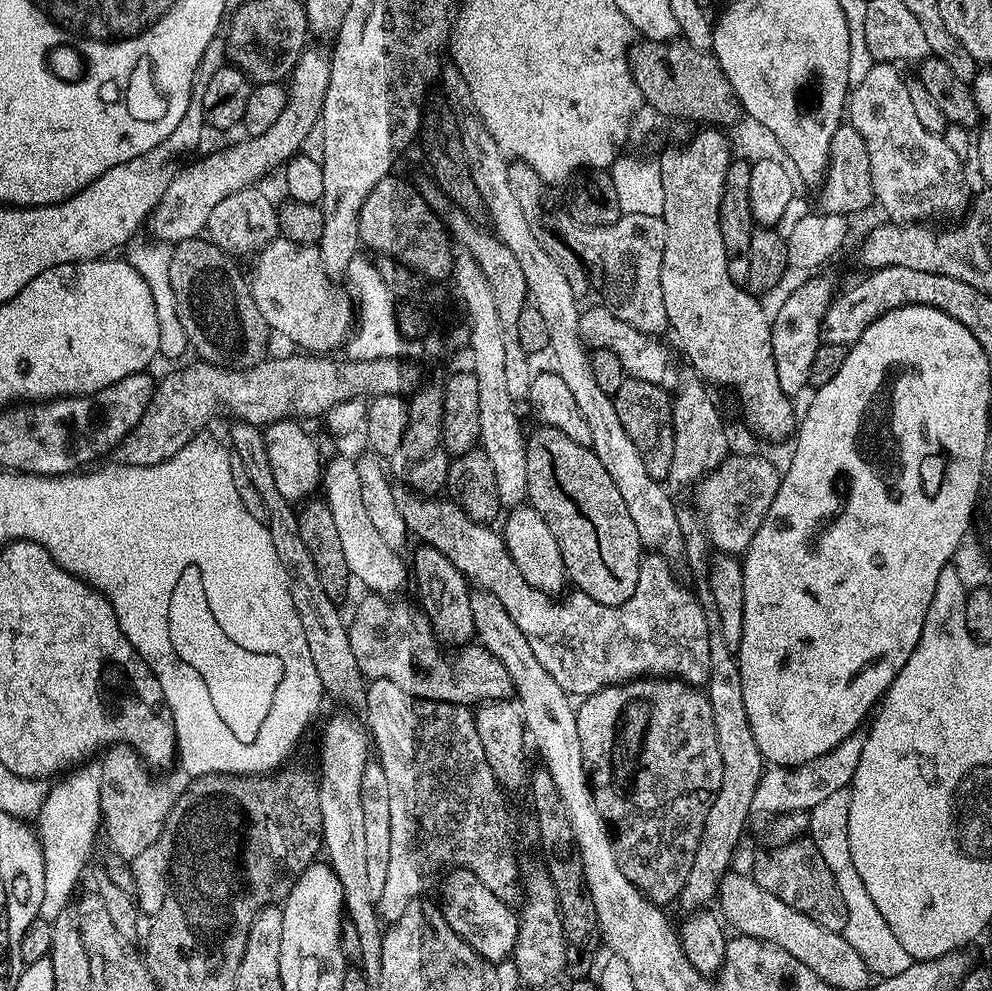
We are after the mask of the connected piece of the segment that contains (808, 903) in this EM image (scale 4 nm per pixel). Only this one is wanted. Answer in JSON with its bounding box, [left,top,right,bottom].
[750,838,846,932]

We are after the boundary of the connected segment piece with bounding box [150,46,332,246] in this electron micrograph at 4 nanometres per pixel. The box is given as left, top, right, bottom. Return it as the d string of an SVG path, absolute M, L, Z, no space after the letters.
M305 47L300 61L293 68L290 87L287 89L288 105L284 107L282 114L278 114L274 126L270 126L266 134L243 138L237 144L232 144L221 152L212 152L205 160L177 171L150 217L150 224L156 227L157 241L169 246L195 241L199 237L196 235L199 232L201 235L207 229L210 213L214 211L214 206L218 206L218 202L222 202L222 198L230 198L230 194L238 190L259 185L259 180L275 164L287 165L303 149L300 147L307 142L311 132L313 135L317 131L320 123L324 95L330 86L332 65L331 55L325 49L323 52L320 48L312 47Z

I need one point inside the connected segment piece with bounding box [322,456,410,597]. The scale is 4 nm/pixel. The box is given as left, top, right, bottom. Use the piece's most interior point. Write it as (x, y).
(380, 567)

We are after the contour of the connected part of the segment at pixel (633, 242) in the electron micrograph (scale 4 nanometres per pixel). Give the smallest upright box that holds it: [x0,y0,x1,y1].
[558,214,668,334]

